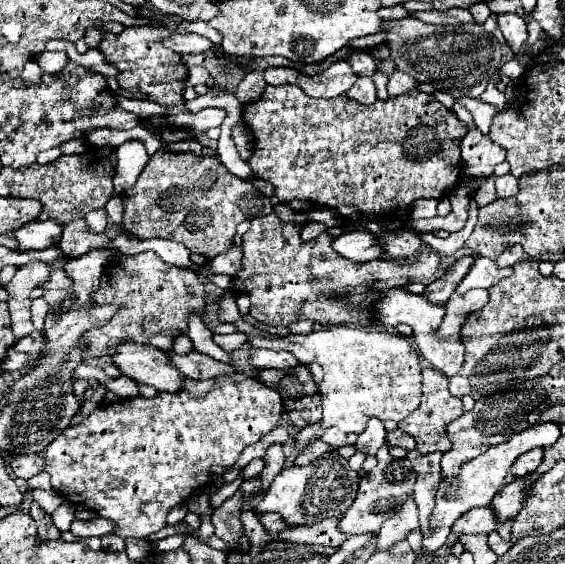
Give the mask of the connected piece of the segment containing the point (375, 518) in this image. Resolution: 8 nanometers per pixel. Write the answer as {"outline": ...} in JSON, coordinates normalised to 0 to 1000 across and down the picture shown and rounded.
{"outline":[[[680,787],[669,805],[665,805],[669,826],[651,837],[648,844],[637,848],[637,862],[634,862],[634,876],[630,887],[623,890],[623,897],[609,908],[609,915],[602,918],[602,940],[609,947],[669,947],[673,933],[708,904],[715,879],[722,879],[733,869],[733,855],[736,855],[736,837],[729,833],[722,816],[701,816],[687,805],[687,787]]]}

